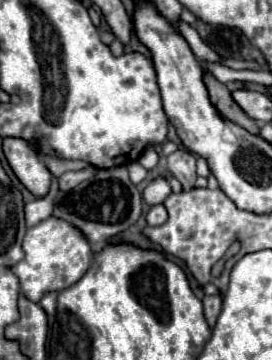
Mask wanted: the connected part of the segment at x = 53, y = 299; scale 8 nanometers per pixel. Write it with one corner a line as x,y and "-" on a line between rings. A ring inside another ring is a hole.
49,292
49,294
45,294
45,296
41,298
41,302
39,302
39,306
41,306
49,316
53,316
55,310
57,310
57,294
59,294
59,292

